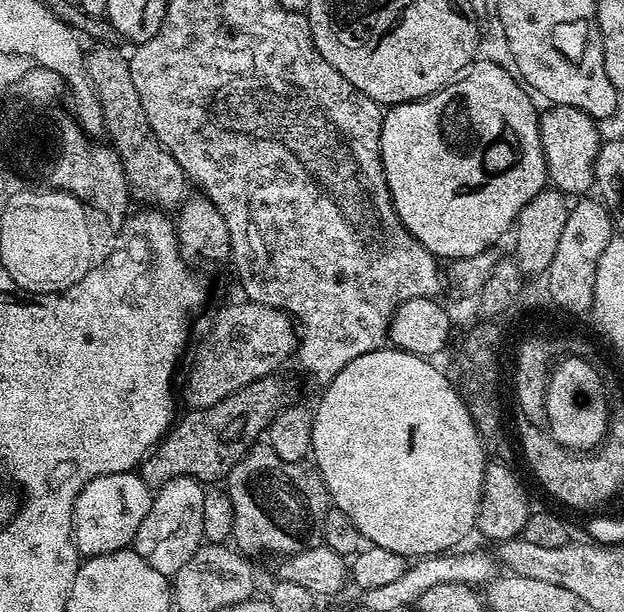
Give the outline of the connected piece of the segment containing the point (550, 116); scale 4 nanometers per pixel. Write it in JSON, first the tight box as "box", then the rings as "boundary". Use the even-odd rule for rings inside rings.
{"box":[539,105,602,195],"boundary":[[[552,105],[539,114],[540,142],[546,159],[549,182],[565,195],[584,195],[595,182],[595,161],[602,144],[597,122],[588,113],[569,105]]]}

